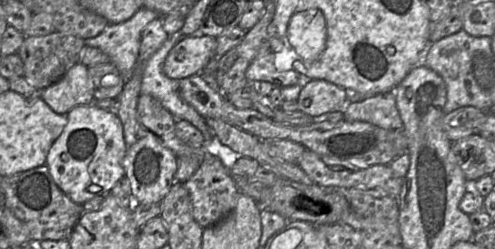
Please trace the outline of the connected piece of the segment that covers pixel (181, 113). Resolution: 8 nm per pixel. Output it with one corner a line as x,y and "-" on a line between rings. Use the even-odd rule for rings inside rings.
178,32
167,37
164,44
147,61
141,82
140,93
158,100
176,120
185,120
196,127
204,137
206,148
214,148
216,143
212,131
192,106
183,100
179,92
179,80
167,77
163,72
164,61
173,46
183,39

